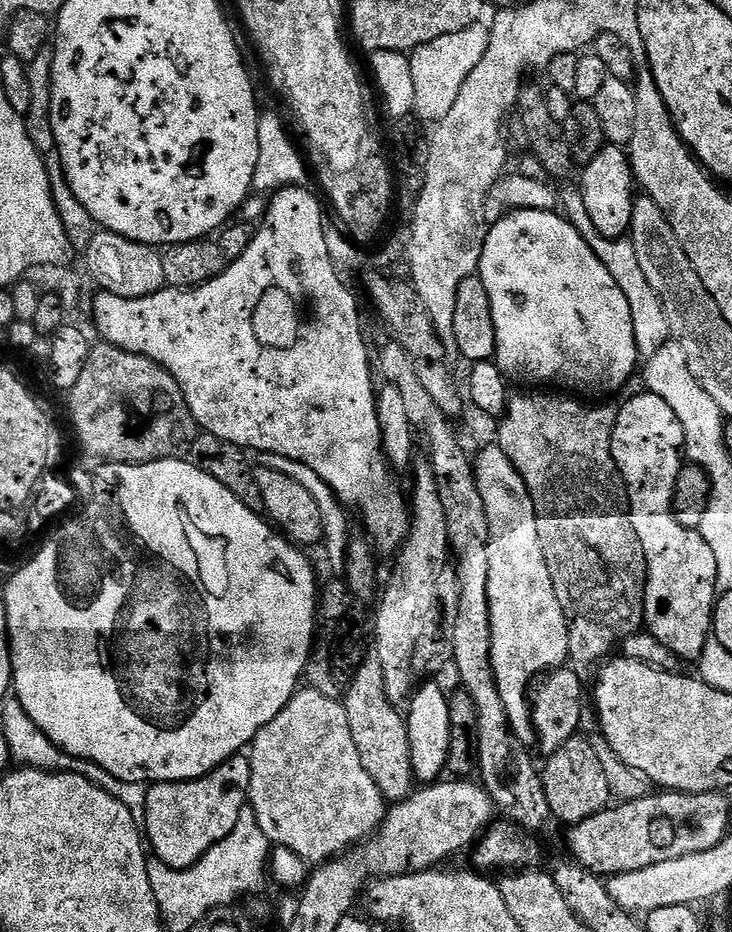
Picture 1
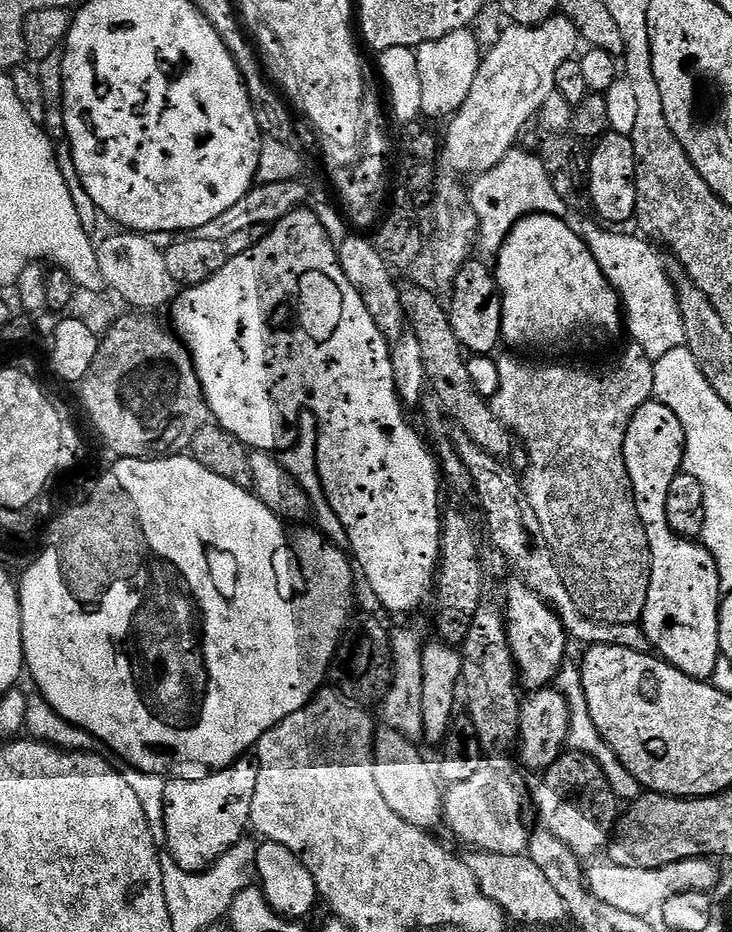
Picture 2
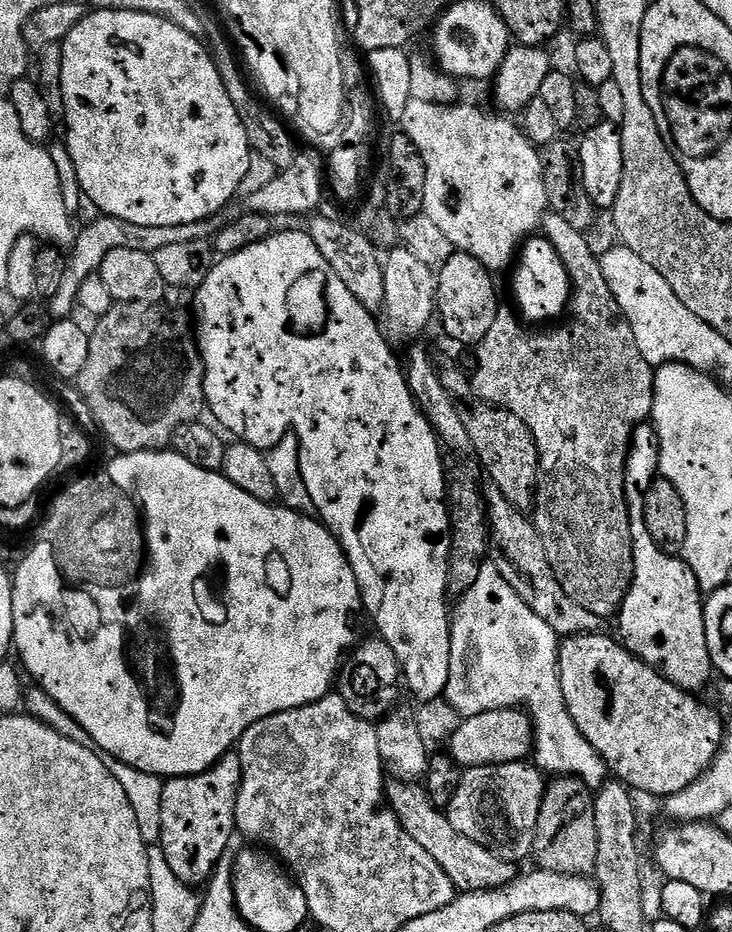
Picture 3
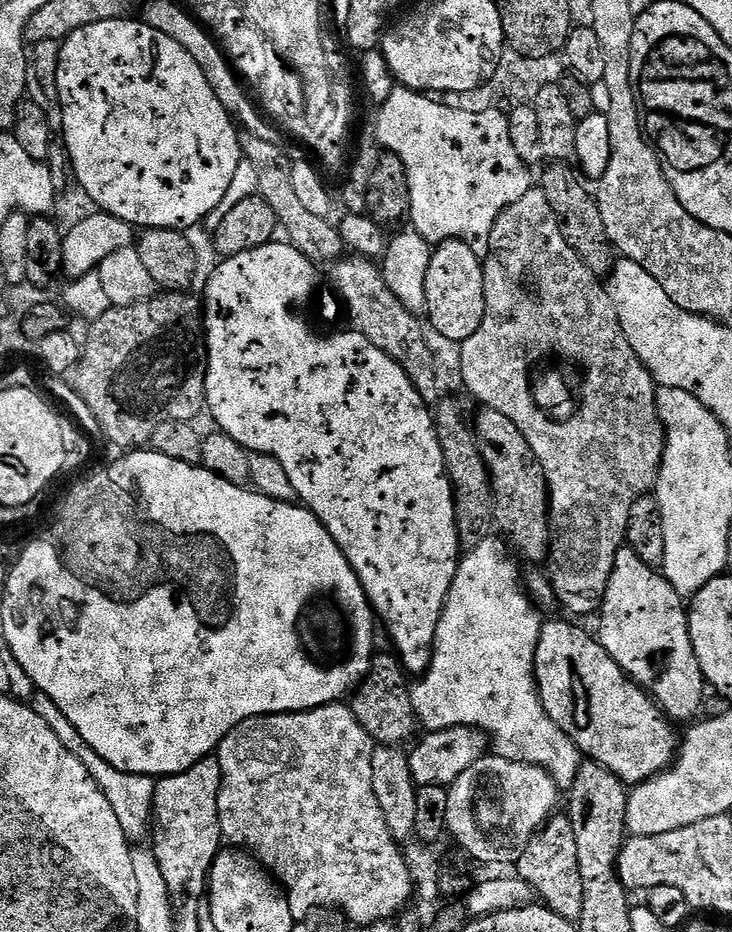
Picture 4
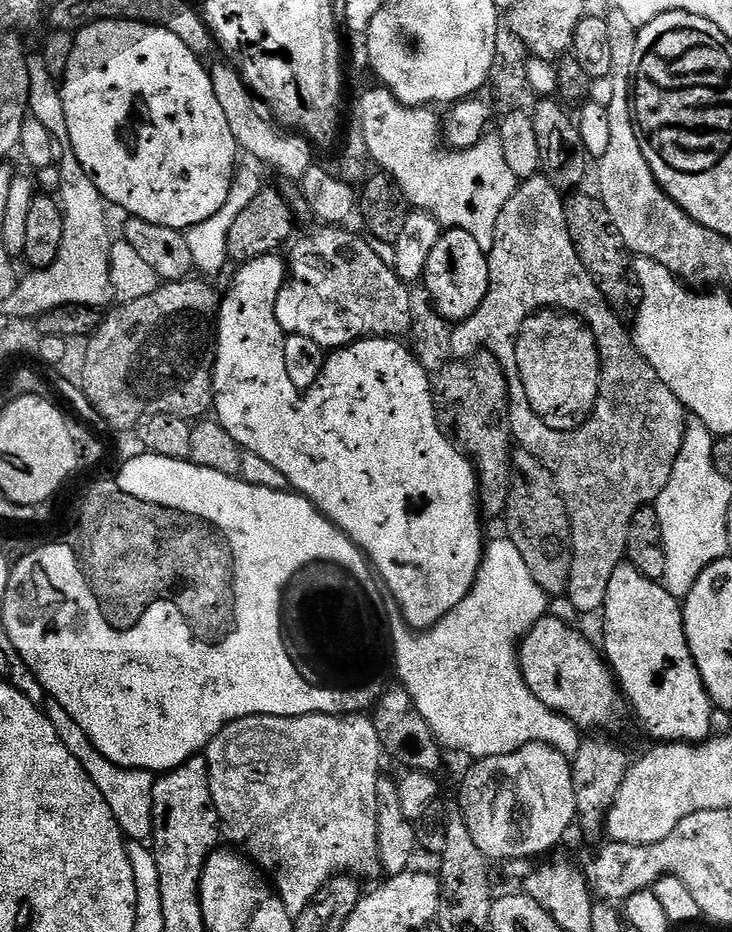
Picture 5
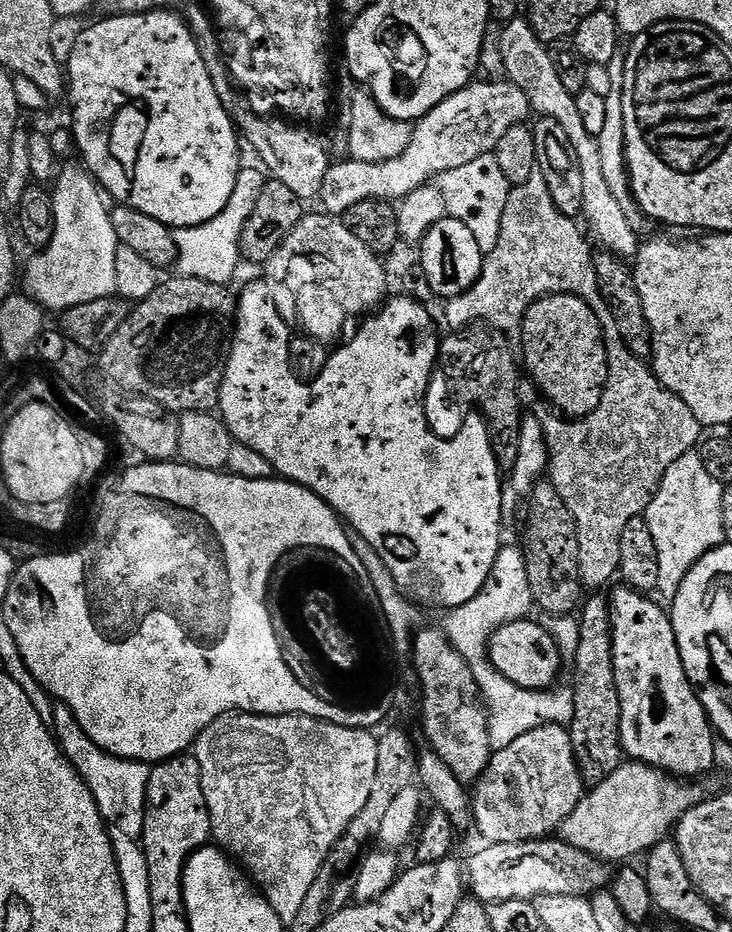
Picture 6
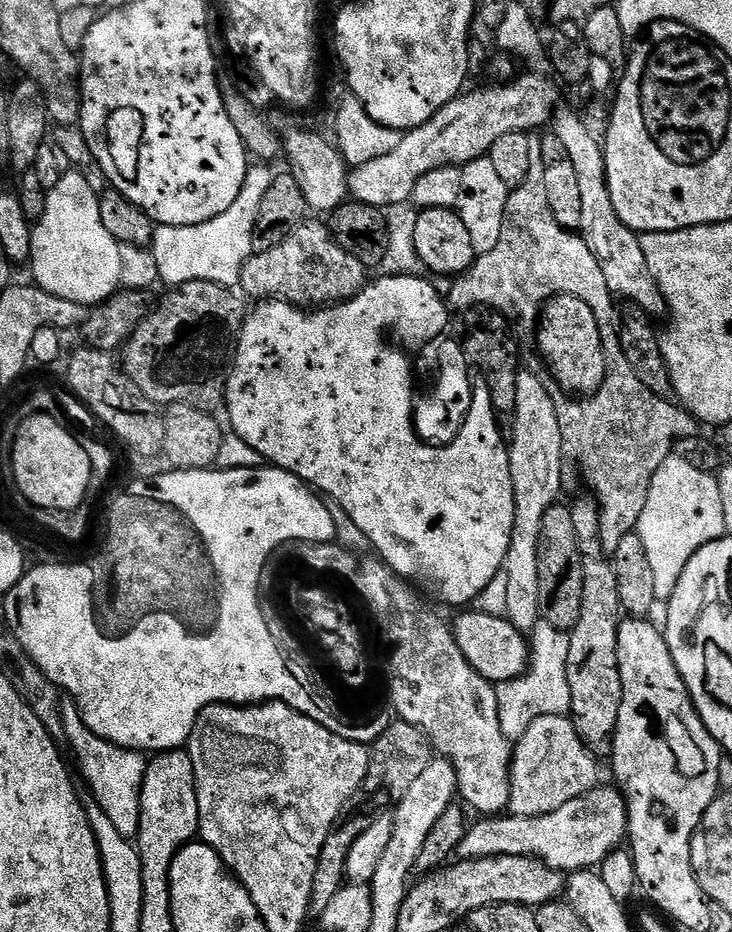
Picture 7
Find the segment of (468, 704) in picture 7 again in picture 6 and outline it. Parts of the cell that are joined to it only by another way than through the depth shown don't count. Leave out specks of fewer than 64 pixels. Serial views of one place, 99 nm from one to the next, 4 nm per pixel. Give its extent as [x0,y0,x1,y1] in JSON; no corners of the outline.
[412,627,494,786]

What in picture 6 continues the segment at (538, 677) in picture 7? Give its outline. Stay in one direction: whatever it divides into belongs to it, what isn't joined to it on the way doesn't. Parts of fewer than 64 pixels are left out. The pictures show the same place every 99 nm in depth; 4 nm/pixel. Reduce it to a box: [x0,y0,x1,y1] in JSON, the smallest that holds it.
[442,546,574,749]

